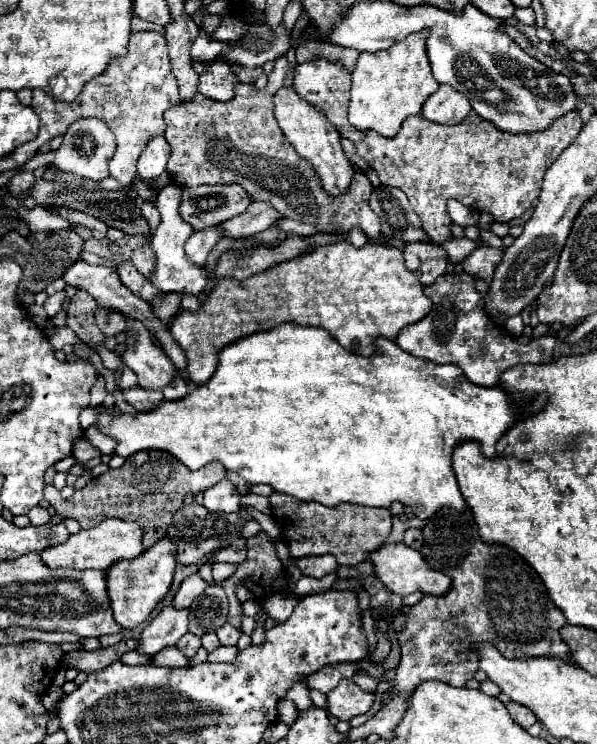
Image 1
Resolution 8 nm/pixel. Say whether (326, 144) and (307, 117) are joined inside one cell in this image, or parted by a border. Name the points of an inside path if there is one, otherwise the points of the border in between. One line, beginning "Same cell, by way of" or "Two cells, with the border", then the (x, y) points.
Same cell, by way of (316, 129)

